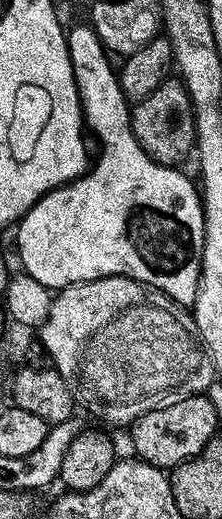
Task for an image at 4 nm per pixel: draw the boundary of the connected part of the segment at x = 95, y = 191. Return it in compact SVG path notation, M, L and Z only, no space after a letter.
M84 22L69 29L66 44L70 47L70 61L78 87L78 99L82 102L82 115L88 126L90 123L102 149L98 152L94 169L92 164L89 171L71 179L69 184L55 186L18 221L16 231L18 256L22 259L21 271L51 290L61 290L85 280L99 280L102 276L131 276L141 284L158 288L178 304L193 305L204 246L204 214L199 189L182 170L157 164L136 142L130 129L131 105L120 90L115 65L110 65L111 57L91 25Z

